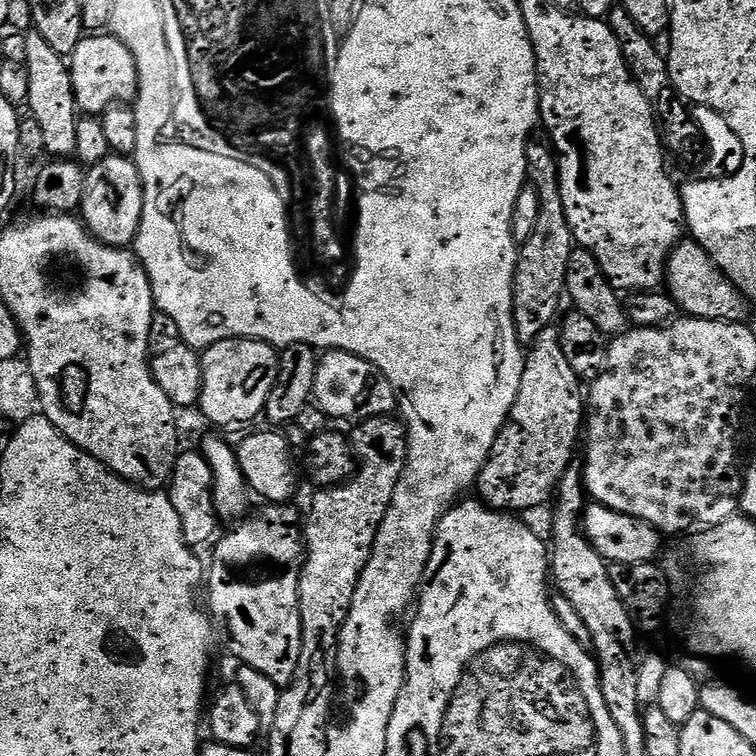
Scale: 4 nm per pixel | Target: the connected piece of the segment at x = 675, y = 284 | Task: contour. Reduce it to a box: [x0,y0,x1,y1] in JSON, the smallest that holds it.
[666,238,749,324]

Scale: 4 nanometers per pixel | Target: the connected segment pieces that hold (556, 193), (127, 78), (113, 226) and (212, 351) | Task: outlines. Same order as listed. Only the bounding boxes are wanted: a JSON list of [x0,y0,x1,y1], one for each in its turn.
[[512,139,574,345],[70,34,136,114],[78,154,144,248],[198,338,279,430]]

